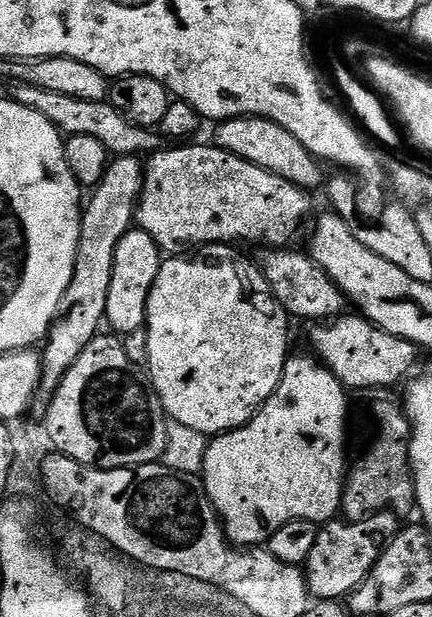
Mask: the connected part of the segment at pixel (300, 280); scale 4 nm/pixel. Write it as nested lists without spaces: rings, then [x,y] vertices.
[[[268,248],[260,258],[262,280],[268,285],[289,319],[305,318],[308,324],[324,324],[345,313],[346,299],[321,272],[311,254],[297,248]]]

